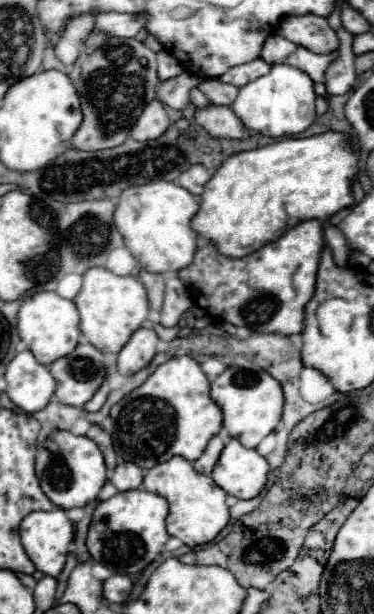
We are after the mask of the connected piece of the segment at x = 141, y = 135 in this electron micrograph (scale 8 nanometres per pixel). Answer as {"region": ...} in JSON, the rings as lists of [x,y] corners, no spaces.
{"region":[[[154,99],[144,107],[142,115],[130,129],[130,137],[136,141],[158,139],[168,129],[168,125],[170,125],[170,121],[168,121],[164,105],[158,99]]]}

